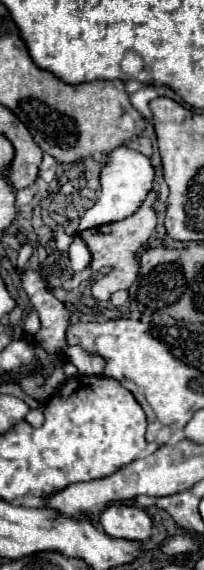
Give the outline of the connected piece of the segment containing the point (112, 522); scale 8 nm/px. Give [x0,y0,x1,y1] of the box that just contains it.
[99,502,151,542]

